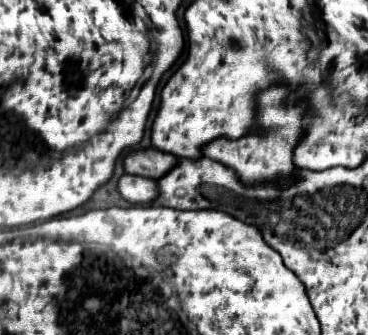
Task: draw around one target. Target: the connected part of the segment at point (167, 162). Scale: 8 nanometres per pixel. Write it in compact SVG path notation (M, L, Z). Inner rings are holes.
M141 149L141 151L133 151L131 155L125 157L123 165L125 171L131 175L141 175L141 177L149 177L149 179L161 179L165 177L175 165L177 165L177 157L171 153L163 153L159 149Z

